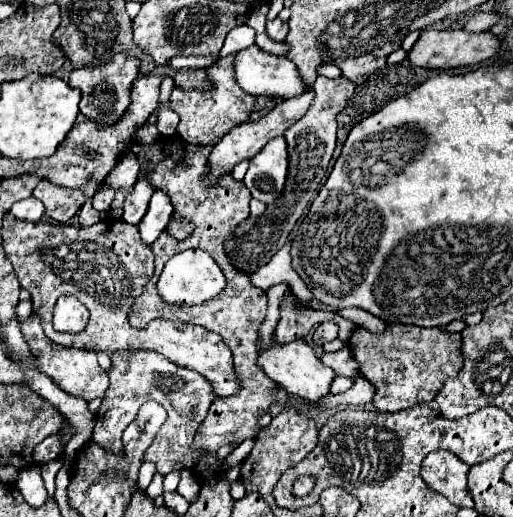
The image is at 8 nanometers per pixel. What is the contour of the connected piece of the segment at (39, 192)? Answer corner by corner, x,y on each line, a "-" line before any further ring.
42,180
36,188
34,188
34,196
38,200
42,200
46,214
56,220
66,224
82,206
84,202
84,194
80,190
66,190
66,192
54,192
54,184
48,180

